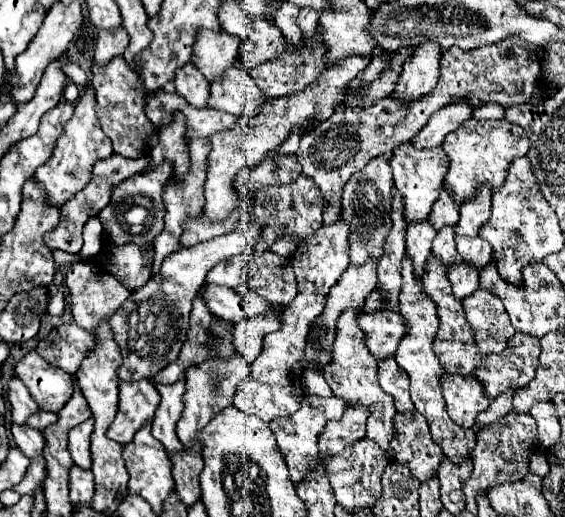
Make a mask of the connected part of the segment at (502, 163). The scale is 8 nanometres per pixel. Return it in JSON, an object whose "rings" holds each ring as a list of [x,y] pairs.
{"rings":[[[471,118],[467,120],[467,124],[461,124],[457,132],[451,132],[451,136],[445,138],[443,150],[449,156],[449,172],[445,176],[447,186],[451,188],[453,196],[457,196],[457,200],[463,202],[467,200],[467,196],[471,196],[471,192],[475,190],[475,184],[489,182],[493,188],[503,184],[511,160],[527,154],[529,138],[525,136],[521,126],[511,124],[507,120]]]}

